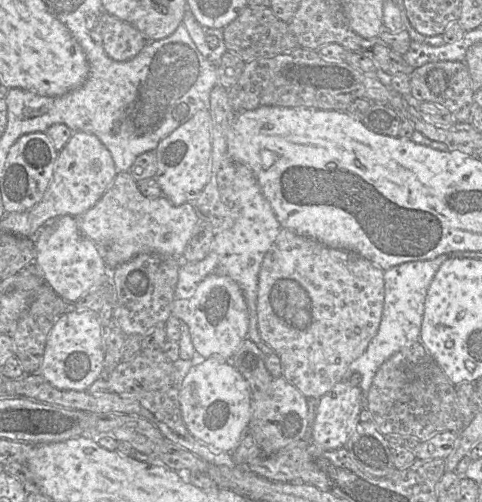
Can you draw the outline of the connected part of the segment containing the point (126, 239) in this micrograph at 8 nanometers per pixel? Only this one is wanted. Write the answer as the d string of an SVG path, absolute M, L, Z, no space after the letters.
M130 171L118 172L101 199L75 217L81 233L98 246L108 267L114 268L140 253L180 257L190 240L200 215L193 203L172 204L165 196L144 196Z

